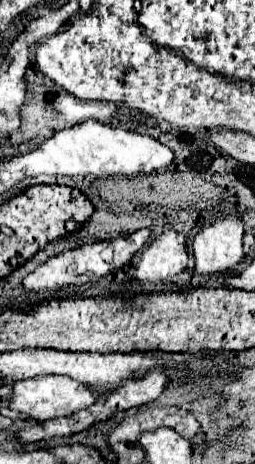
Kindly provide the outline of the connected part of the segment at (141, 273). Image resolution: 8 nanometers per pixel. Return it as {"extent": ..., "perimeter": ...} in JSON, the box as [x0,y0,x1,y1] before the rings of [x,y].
{"extent":[134,230,188,284],"perimeter":[[[166,230],[148,248],[144,248],[134,278],[148,284],[160,284],[164,280],[168,282],[168,278],[184,272],[186,264],[188,264],[186,244],[178,242],[176,230]]]}

